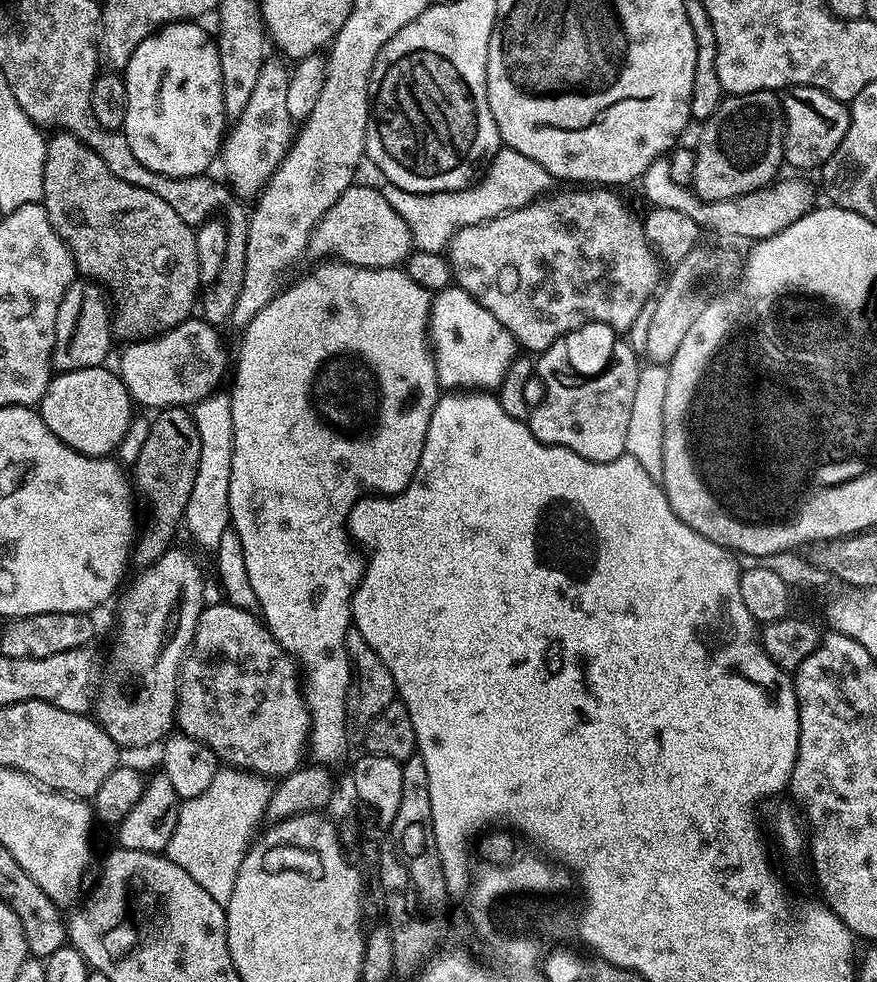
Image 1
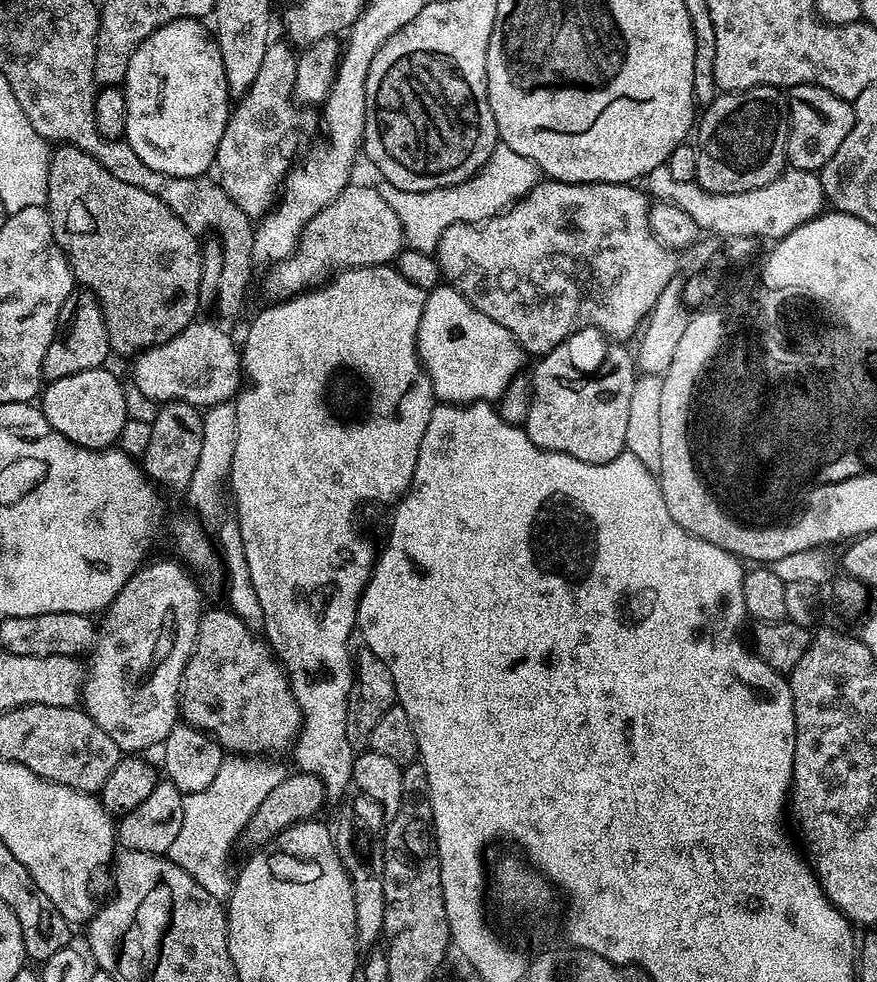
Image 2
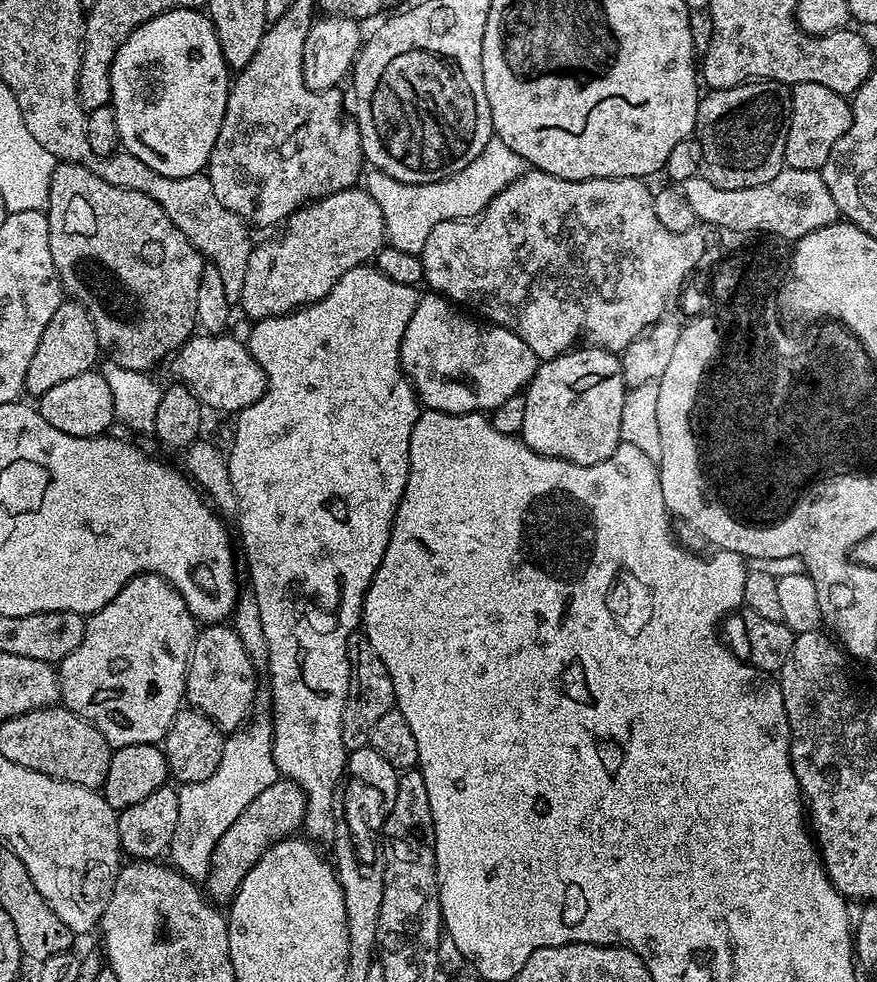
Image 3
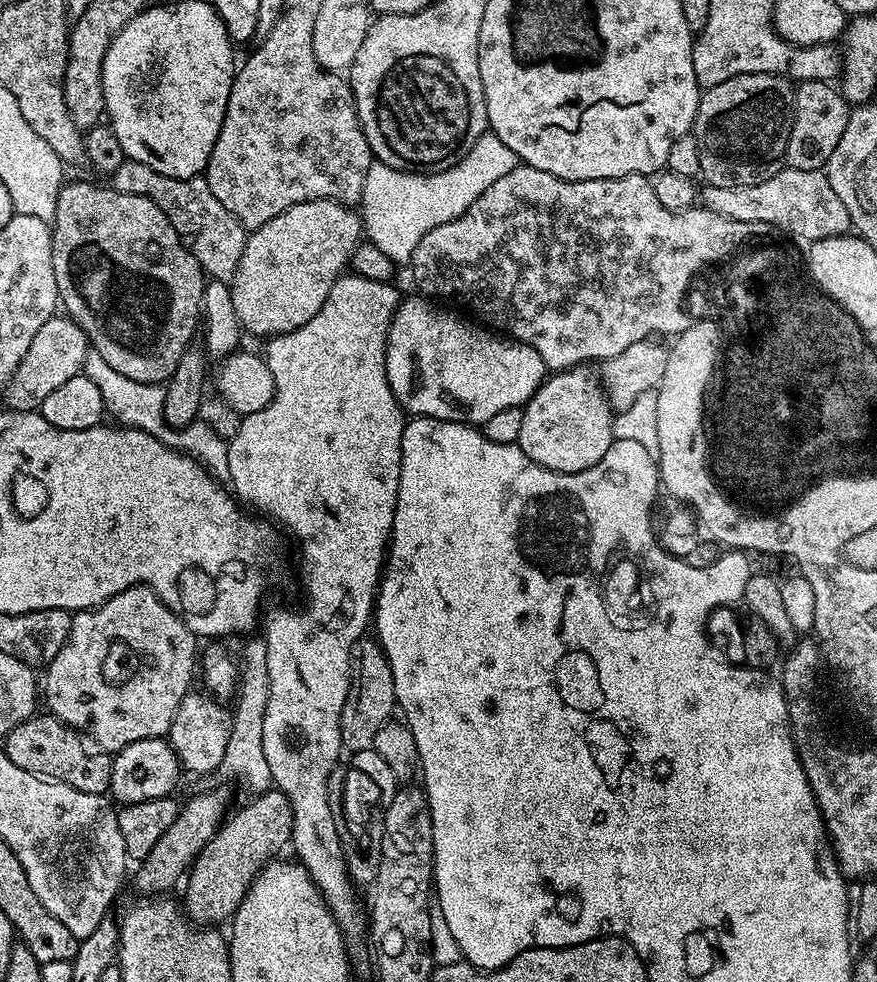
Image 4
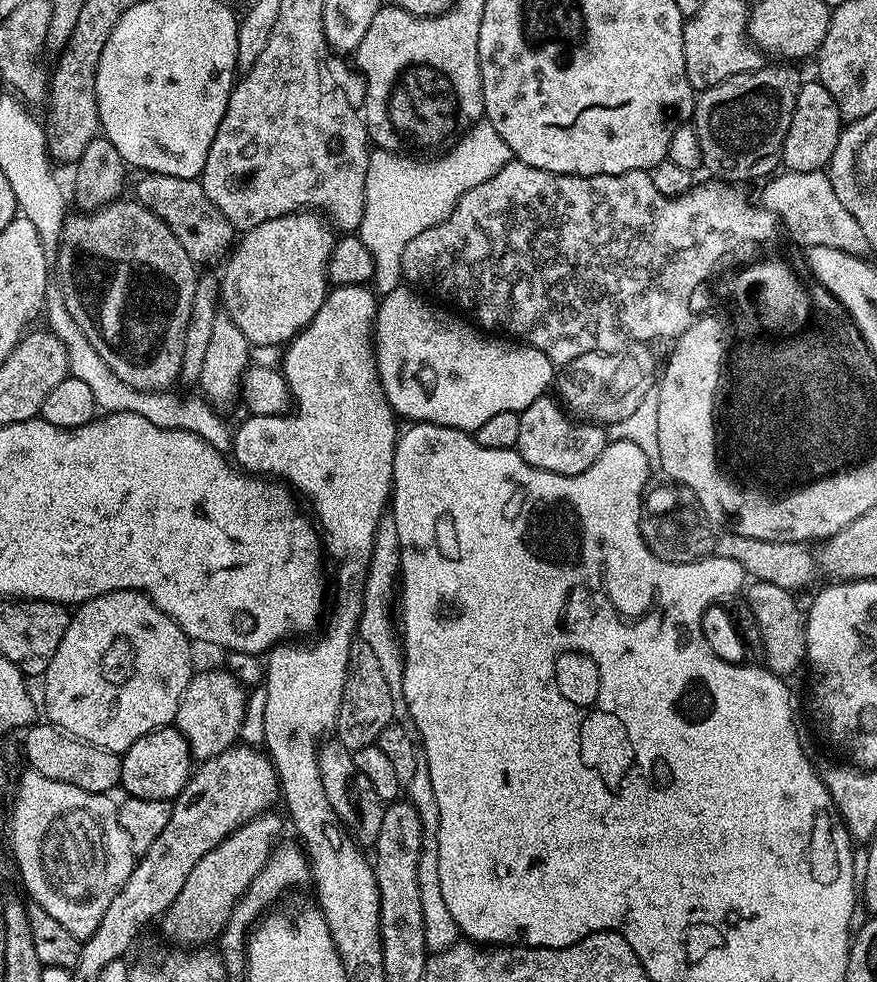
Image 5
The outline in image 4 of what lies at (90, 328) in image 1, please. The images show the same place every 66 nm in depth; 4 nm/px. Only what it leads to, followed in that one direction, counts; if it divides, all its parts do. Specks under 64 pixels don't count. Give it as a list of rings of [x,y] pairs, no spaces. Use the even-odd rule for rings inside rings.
[[[57,314],[47,320],[34,334],[34,342],[30,342],[30,350],[26,350],[26,358],[18,362],[18,370],[10,378],[6,390],[2,394],[7,407],[14,412],[34,412],[40,409],[42,402],[58,386],[70,382],[70,378],[81,375],[88,357],[90,345],[88,335],[82,326],[75,324],[67,314]]]

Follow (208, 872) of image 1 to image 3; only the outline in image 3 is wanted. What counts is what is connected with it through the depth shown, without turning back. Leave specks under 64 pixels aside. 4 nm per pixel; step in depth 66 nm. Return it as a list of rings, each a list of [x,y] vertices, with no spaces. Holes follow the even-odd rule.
[[[267,687],[256,690],[256,702],[252,705],[252,714],[236,729],[225,735],[222,746],[222,762],[218,770],[206,778],[206,782],[180,784],[178,788],[178,826],[170,849],[171,867],[181,872],[187,880],[204,882],[212,869],[214,846],[218,838],[234,826],[234,821],[266,786],[278,779],[274,754],[272,753],[272,693]]]

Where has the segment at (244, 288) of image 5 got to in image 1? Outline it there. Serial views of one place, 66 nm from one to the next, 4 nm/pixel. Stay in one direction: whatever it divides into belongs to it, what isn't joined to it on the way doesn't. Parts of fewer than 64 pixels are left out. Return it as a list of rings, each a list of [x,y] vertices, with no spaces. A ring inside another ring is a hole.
[[[353,183],[352,187],[341,194],[338,202],[334,202],[330,210],[326,210],[326,214],[312,231],[311,251],[316,251],[320,258],[339,258],[343,263],[353,264],[359,268],[394,268],[403,265],[414,251],[410,226],[404,221],[402,214],[398,214],[398,210],[394,210],[394,206],[386,202],[379,187],[367,188],[360,183]]]

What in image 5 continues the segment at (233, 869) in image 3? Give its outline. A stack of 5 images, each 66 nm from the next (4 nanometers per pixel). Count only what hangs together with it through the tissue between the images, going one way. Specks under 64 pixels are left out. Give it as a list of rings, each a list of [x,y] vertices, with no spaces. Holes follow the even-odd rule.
[[[269,810],[255,816],[225,840],[218,842],[218,846],[214,846],[210,854],[202,854],[202,858],[198,858],[194,870],[186,874],[186,882],[182,885],[182,890],[178,890],[178,898],[174,898],[162,917],[164,932],[176,943],[173,945],[208,946],[223,932],[234,906],[243,898],[245,890],[250,882],[254,882],[262,866],[266,866],[272,849],[281,839],[280,831],[283,830],[285,821],[281,813],[277,812]]]

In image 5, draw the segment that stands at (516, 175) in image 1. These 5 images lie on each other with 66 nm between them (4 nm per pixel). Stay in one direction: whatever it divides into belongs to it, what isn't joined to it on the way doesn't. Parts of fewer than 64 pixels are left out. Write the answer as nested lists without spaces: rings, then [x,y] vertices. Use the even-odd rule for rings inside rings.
[[[486,122],[469,128],[452,146],[445,156],[437,160],[415,160],[409,154],[383,150],[373,151],[369,155],[366,206],[358,235],[374,258],[374,274],[370,284],[377,293],[383,294],[401,287],[402,250],[410,246],[412,239],[418,238],[422,230],[438,226],[438,222],[454,210],[458,198],[462,198],[466,190],[474,190],[474,186],[486,182],[486,178],[494,178],[502,166],[512,163],[514,159],[510,146],[502,142],[498,130]]]

